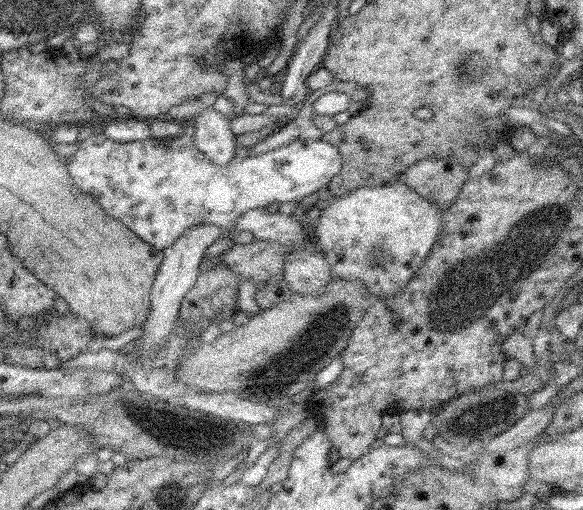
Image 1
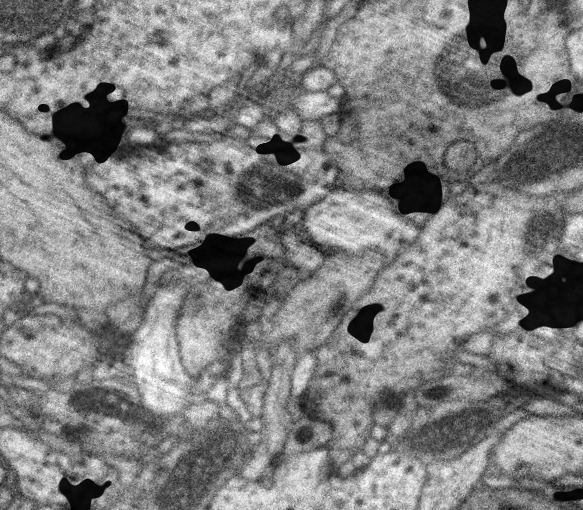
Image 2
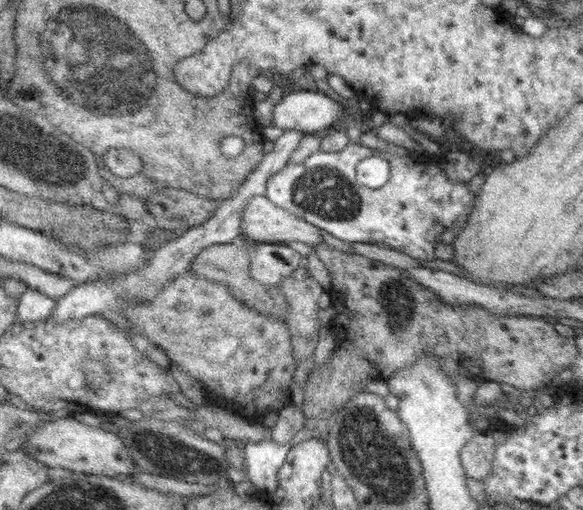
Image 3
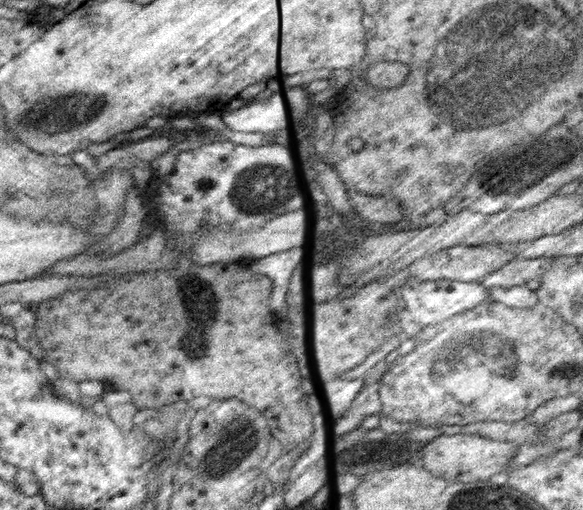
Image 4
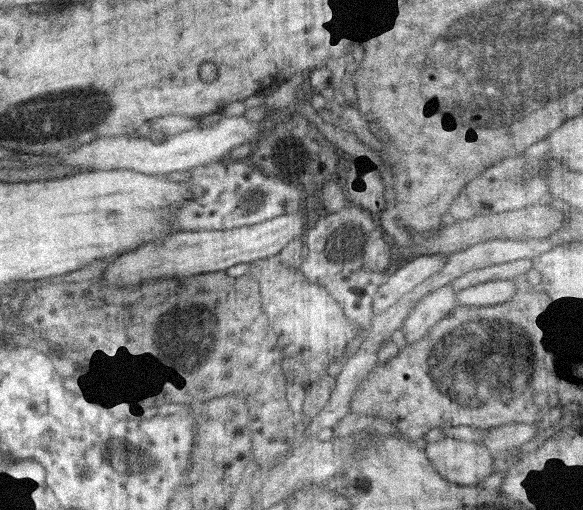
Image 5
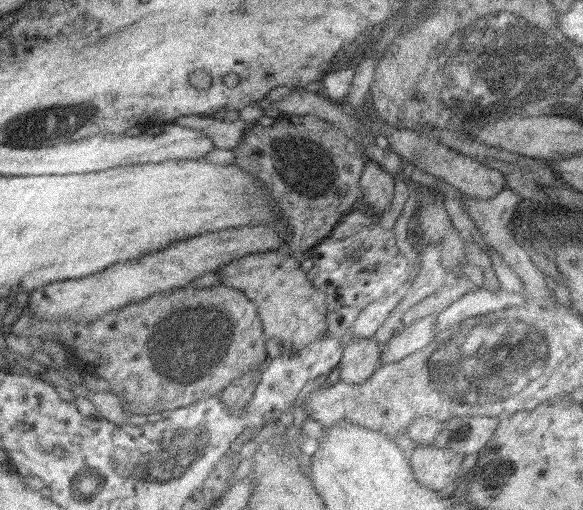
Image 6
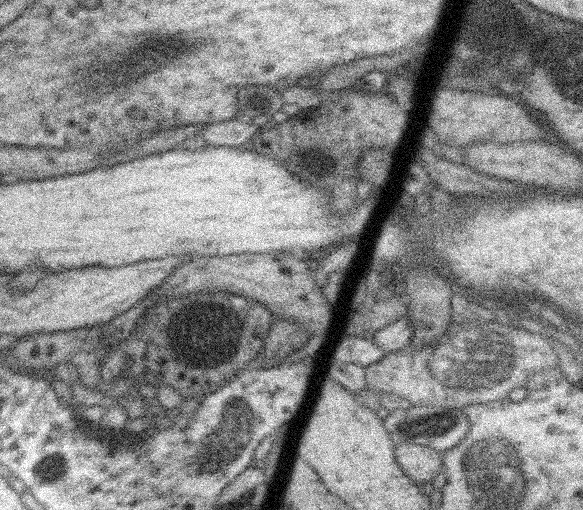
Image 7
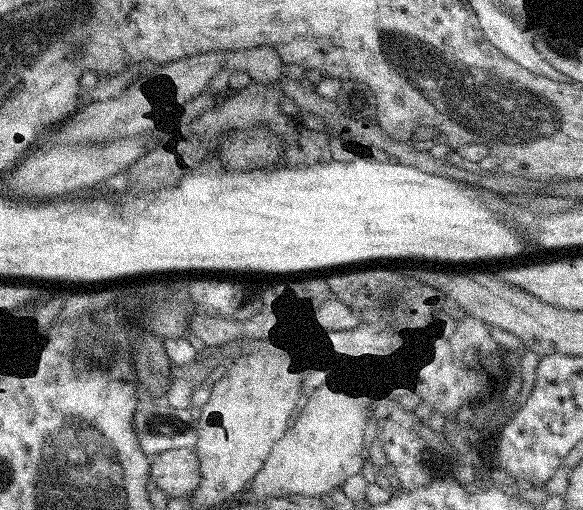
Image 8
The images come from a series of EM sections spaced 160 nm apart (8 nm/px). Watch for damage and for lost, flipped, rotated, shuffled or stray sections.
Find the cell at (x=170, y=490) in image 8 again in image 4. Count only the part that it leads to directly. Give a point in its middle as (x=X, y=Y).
(x=464, y=459)

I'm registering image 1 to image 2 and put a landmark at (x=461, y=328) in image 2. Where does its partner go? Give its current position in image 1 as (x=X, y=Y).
(x=462, y=331)

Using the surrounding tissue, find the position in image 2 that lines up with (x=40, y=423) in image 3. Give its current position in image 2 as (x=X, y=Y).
(x=542, y=428)

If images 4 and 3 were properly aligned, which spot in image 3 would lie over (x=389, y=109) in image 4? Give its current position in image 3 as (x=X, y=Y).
(x=194, y=110)

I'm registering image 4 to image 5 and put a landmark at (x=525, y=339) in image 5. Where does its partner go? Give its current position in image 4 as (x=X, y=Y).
(x=518, y=342)

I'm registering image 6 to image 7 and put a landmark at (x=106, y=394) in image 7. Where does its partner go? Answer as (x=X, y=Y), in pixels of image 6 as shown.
(x=100, y=397)

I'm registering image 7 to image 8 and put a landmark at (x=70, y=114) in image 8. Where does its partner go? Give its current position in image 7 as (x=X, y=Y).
(x=484, y=98)

